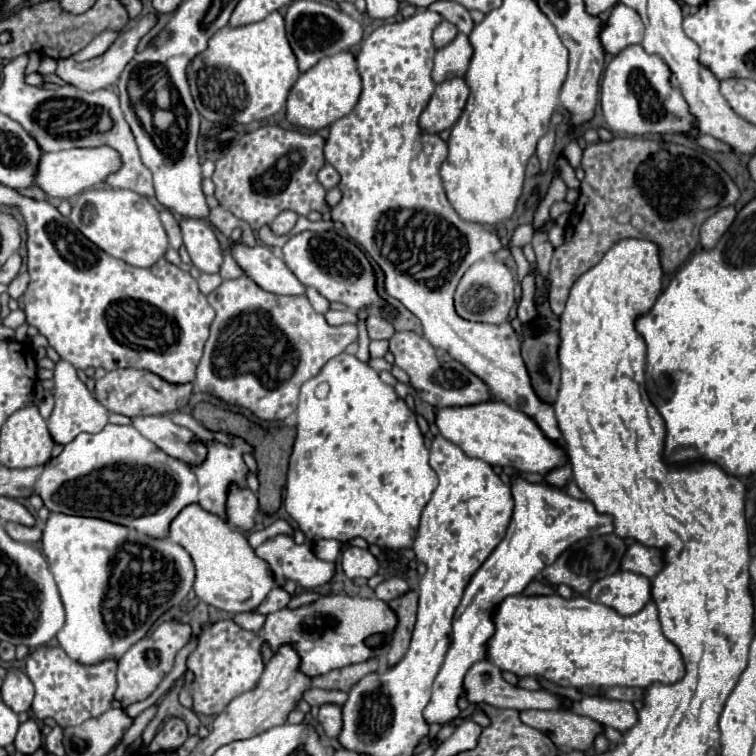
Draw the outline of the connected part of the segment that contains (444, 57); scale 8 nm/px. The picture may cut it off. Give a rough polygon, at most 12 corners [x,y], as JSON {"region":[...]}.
{"region":[[458,33],[436,51],[434,81],[464,77],[472,45]]}

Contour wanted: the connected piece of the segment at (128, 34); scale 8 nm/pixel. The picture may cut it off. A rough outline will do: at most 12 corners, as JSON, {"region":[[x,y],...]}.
{"region":[[156,15],[140,17],[90,61],[58,59],[56,75],[82,91],[114,85]]}

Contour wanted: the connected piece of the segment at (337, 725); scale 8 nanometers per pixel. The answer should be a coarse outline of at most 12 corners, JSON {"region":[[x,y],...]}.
{"region":[[320,705],[318,721],[328,737],[342,729],[340,707]]}

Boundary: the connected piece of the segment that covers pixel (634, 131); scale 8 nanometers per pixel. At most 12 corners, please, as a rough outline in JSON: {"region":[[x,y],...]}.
{"region":[[642,45],[604,69],[612,131],[696,135],[670,69]]}

